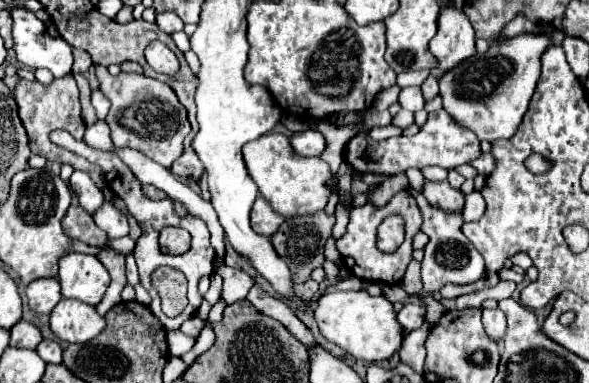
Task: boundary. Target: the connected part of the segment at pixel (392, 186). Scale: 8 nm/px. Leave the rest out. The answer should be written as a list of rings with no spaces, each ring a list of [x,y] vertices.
[[[402,173],[402,175],[394,175],[394,177],[386,179],[382,185],[378,185],[378,187],[372,189],[372,191],[366,191],[366,195],[368,195],[368,199],[370,199],[374,205],[382,207],[384,203],[390,201],[390,197],[392,197],[394,193],[398,193],[398,191],[402,191],[402,189],[406,189],[406,187],[408,187],[408,179],[406,179],[406,175]]]

